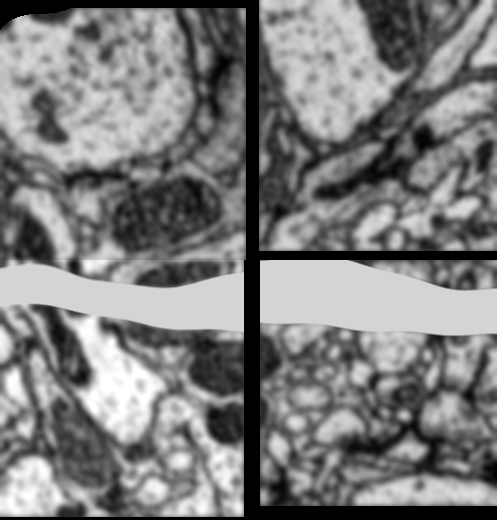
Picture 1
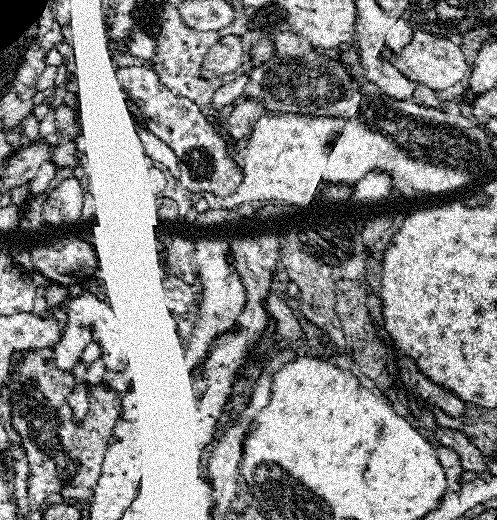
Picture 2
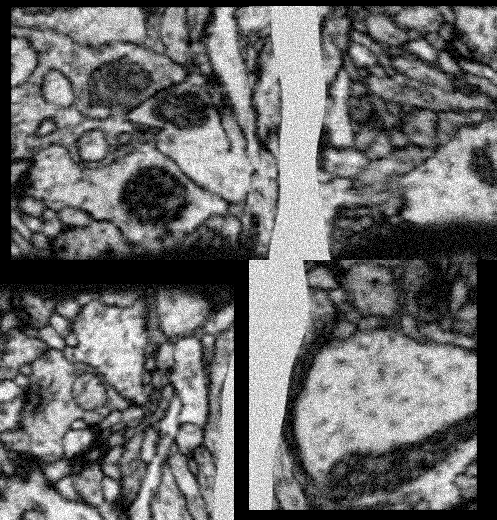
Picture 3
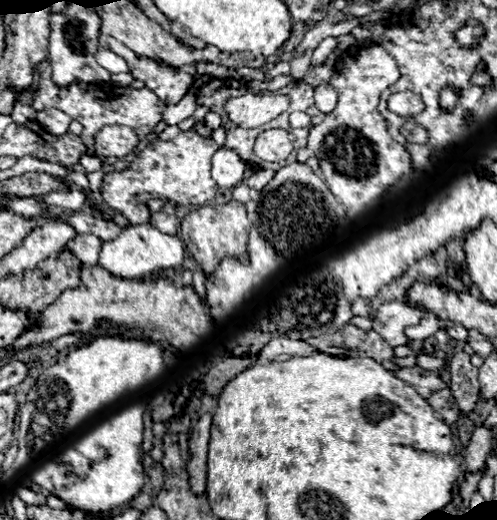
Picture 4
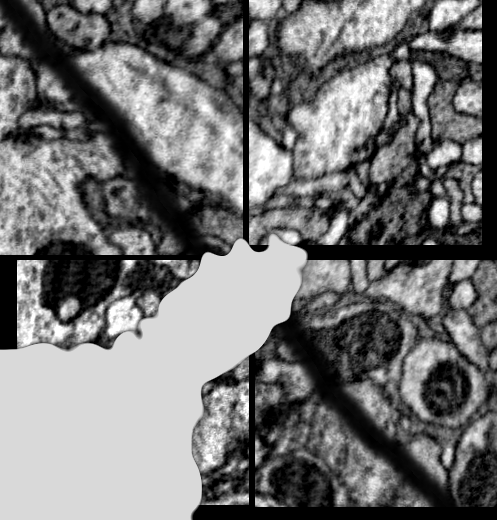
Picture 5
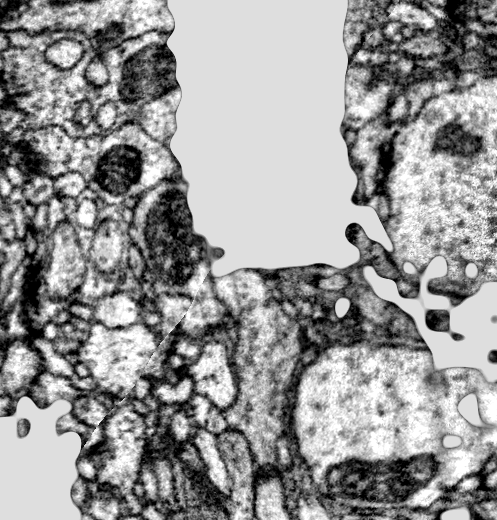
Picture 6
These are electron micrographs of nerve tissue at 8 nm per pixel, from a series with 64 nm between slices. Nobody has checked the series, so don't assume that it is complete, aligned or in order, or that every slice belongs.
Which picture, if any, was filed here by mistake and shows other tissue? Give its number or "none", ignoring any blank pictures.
5

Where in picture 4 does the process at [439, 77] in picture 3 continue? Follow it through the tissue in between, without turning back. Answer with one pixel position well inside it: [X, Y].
[490, 375]

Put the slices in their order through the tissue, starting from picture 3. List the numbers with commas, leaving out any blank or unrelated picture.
3, 4, 6, 1, 2

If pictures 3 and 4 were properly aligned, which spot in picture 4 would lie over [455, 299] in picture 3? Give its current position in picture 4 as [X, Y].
[177, 421]

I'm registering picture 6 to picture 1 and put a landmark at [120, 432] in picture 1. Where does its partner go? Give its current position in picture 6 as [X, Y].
[160, 108]

